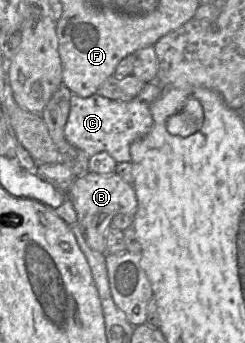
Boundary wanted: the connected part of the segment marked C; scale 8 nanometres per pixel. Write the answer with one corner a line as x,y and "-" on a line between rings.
152,80
145,83
138,96
128,102
111,100
98,94
87,98
73,94
64,129
65,139
72,146
84,151
88,158
106,152
117,163
130,162
131,144
145,136
153,126
150,104
167,88
170,87
164,87
158,81

